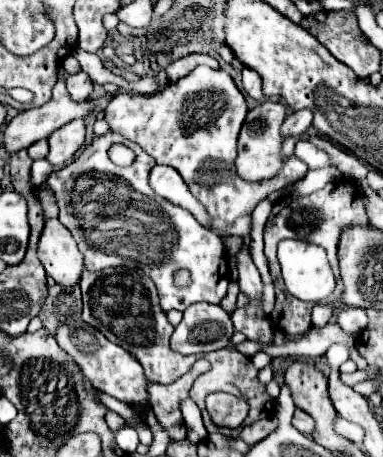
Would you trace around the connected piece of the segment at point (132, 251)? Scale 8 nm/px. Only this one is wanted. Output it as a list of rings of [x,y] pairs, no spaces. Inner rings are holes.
[[[107,132],[93,138],[77,160],[59,172],[51,172],[47,186],[55,194],[61,210],[61,222],[79,242],[87,270],[97,272],[107,266],[141,264],[143,272],[153,278],[161,308],[167,312],[171,308],[185,310],[195,302],[219,304],[225,298],[229,284],[227,254],[221,236],[205,230],[191,212],[153,194],[147,184],[147,176],[153,166],[153,158],[149,158],[149,154],[145,154],[137,144],[115,132]],[[113,144],[125,144],[131,148],[135,152],[135,162],[127,168],[115,166],[107,154]],[[181,268],[191,272],[191,284],[187,288],[173,286],[173,274]]]

